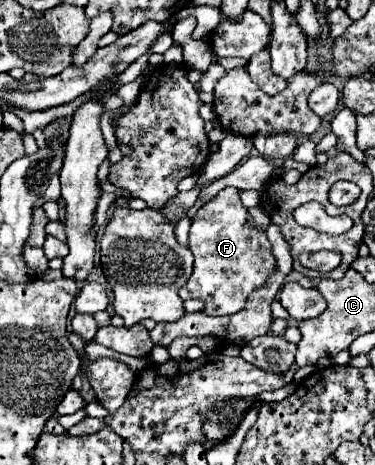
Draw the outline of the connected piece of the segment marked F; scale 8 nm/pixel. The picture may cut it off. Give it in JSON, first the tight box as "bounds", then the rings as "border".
{"bounds":[179,186,277,316],"border":[[[229,186],[221,190],[211,202],[199,208],[189,230],[189,248],[195,256],[195,266],[179,290],[181,298],[197,298],[205,304],[207,316],[229,316],[245,306],[247,296],[267,284],[277,270],[271,242],[263,228],[249,224],[249,210],[239,198],[239,190]]]}

